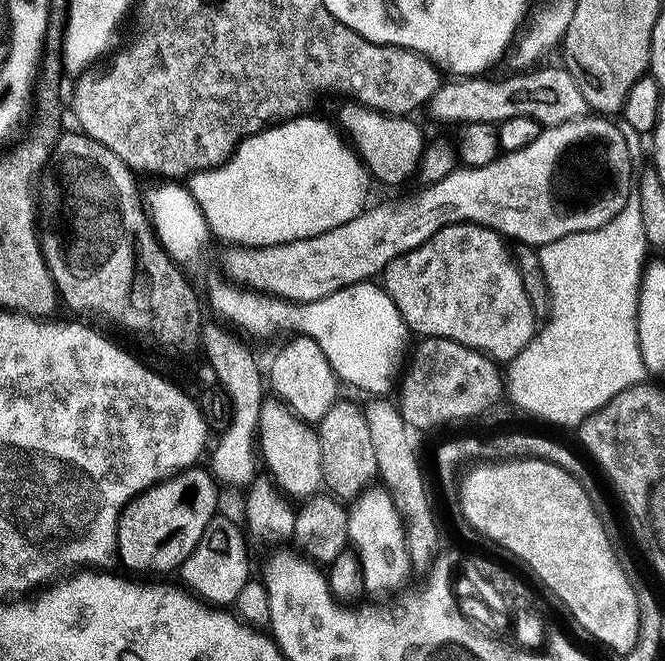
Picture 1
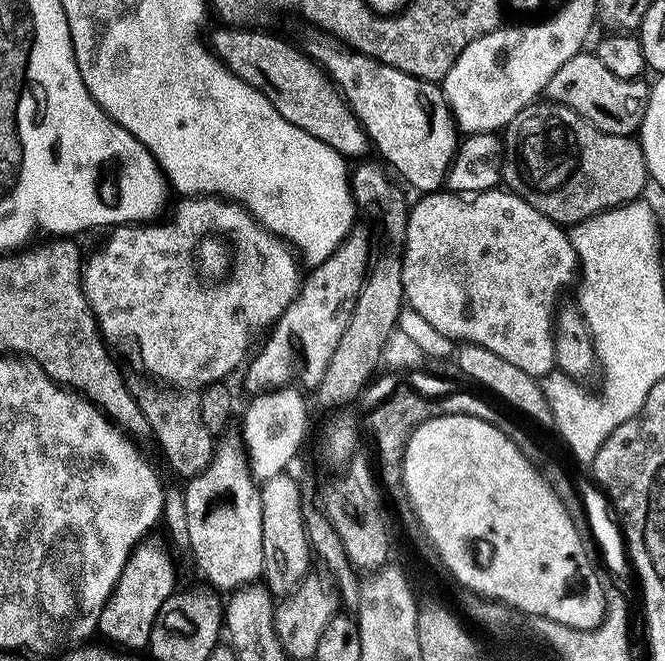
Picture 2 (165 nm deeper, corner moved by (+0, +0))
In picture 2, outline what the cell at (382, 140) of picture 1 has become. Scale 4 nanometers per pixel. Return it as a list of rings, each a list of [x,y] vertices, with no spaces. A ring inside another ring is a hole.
[[[222,26],[216,31],[212,40],[210,39],[210,46],[216,56],[231,72],[247,85],[254,86],[266,99],[271,103],[278,114],[290,122],[292,126],[296,126],[306,134],[310,134],[312,138],[317,138],[318,141],[324,145],[330,146],[335,152],[339,153],[347,160],[362,160],[369,150],[371,151],[372,143],[368,139],[368,133],[361,126],[360,120],[354,114],[352,107],[348,101],[341,95],[339,89],[329,78],[324,69],[309,55],[304,55],[294,46],[288,44],[286,41],[264,34],[250,28],[235,28],[232,26]]]

